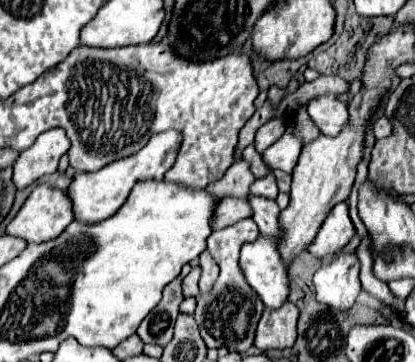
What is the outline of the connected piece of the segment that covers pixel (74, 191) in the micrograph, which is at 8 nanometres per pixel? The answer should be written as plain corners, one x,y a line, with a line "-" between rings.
174,130
158,132
148,140
148,144
138,154
132,154
128,158
110,162
108,166
104,166
96,172
76,174
70,182
70,186
66,188
66,196
72,202
74,220
84,222
84,224
98,224
100,220
110,218
124,204
126,196
130,194
130,190
134,188
138,178
140,178
140,182
142,180
162,180
164,178
164,174
174,164
178,144
180,144
180,134
178,132
174,132

